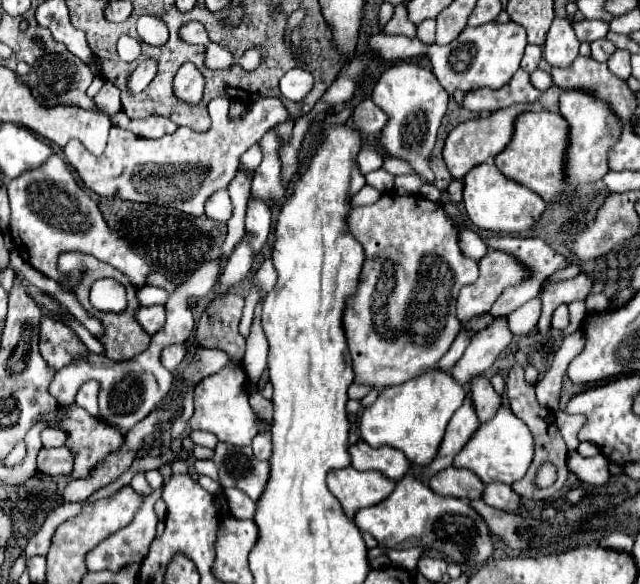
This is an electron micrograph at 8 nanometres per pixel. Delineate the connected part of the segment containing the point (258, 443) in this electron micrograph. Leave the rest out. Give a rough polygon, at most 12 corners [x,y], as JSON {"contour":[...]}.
{"contour":[[269,434],[253,438],[253,454],[257,460],[271,456]]}

